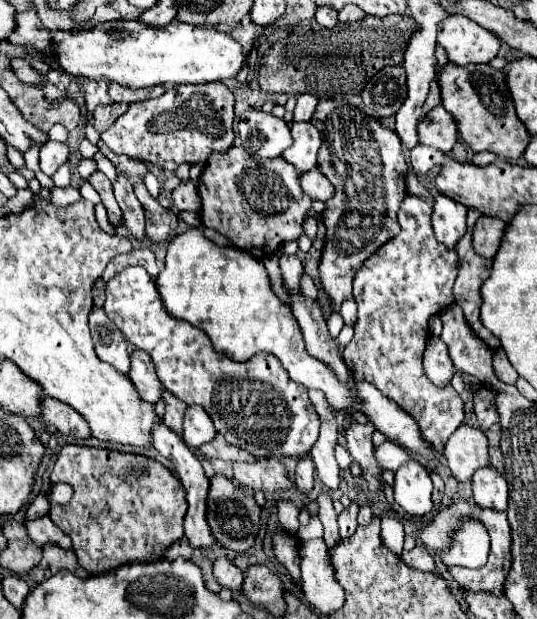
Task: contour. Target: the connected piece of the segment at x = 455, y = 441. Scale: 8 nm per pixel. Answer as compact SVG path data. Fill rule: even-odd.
M459 426L447 440L443 454L449 462L451 474L459 482L469 482L473 472L489 466L489 442L487 436L473 426Z

